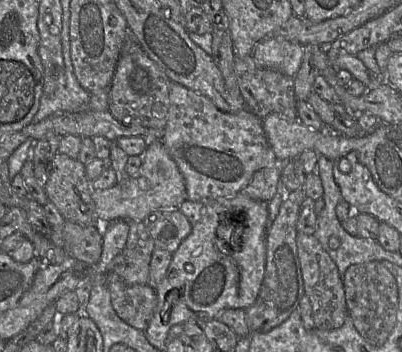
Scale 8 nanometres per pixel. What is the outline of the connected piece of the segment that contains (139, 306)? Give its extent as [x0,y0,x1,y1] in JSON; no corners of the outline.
[107,271,158,332]

